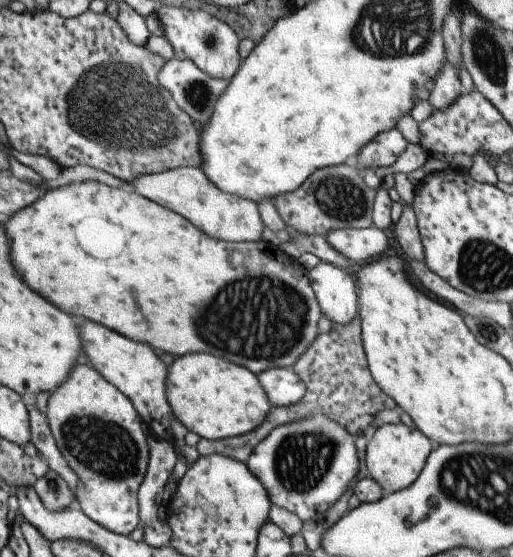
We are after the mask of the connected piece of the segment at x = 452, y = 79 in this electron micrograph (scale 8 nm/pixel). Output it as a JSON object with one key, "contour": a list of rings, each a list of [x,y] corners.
{"contour":[[[444,58],[442,68],[434,76],[434,82],[426,100],[434,110],[444,110],[460,96],[461,90],[456,70]]]}

